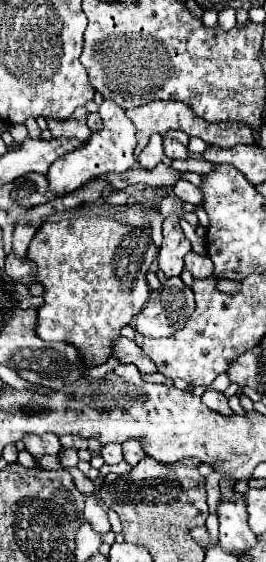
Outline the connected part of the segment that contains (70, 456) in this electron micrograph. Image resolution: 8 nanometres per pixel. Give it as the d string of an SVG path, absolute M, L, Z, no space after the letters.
M73 448L63 450L63 452L59 454L59 458L61 458L61 466L63 466L63 468L75 468L75 466L77 466L77 462L79 462L77 452L75 452Z

